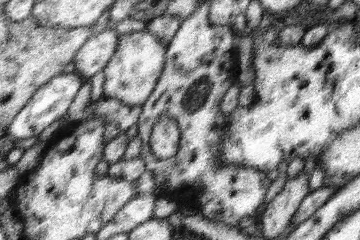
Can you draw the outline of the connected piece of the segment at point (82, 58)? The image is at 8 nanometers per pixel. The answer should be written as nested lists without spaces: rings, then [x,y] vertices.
[[[108,28],[93,37],[74,61],[76,71],[87,81],[106,70],[121,46],[120,35]]]

